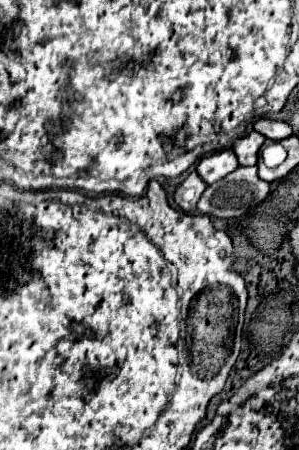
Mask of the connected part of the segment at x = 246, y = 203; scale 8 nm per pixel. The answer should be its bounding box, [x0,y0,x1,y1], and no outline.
[198,167,270,219]

